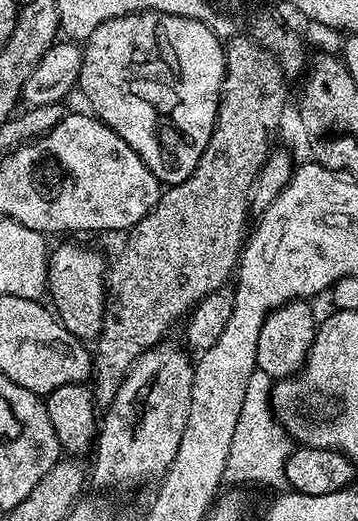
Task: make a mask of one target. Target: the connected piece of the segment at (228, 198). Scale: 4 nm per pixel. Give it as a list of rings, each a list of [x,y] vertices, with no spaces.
[[[238,34],[226,43],[224,49],[225,74],[215,128],[211,132],[211,140],[207,140],[207,148],[203,148],[199,164],[195,164],[195,172],[191,172],[191,176],[187,176],[187,180],[178,186],[168,187],[162,193],[155,208],[124,235],[121,255],[108,263],[107,298],[111,303],[112,317],[114,314],[117,322],[106,321],[95,342],[97,350],[95,346],[91,354],[95,375],[91,389],[93,401],[98,407],[107,408],[112,404],[115,392],[119,392],[135,360],[139,360],[143,352],[158,345],[168,335],[165,333],[172,322],[179,321],[181,317],[182,321],[197,303],[222,289],[228,283],[225,281],[234,277],[240,263],[241,251],[247,241],[247,227],[250,225],[251,195],[259,172],[269,159],[269,141],[283,116],[287,78],[277,59],[248,35]]]

